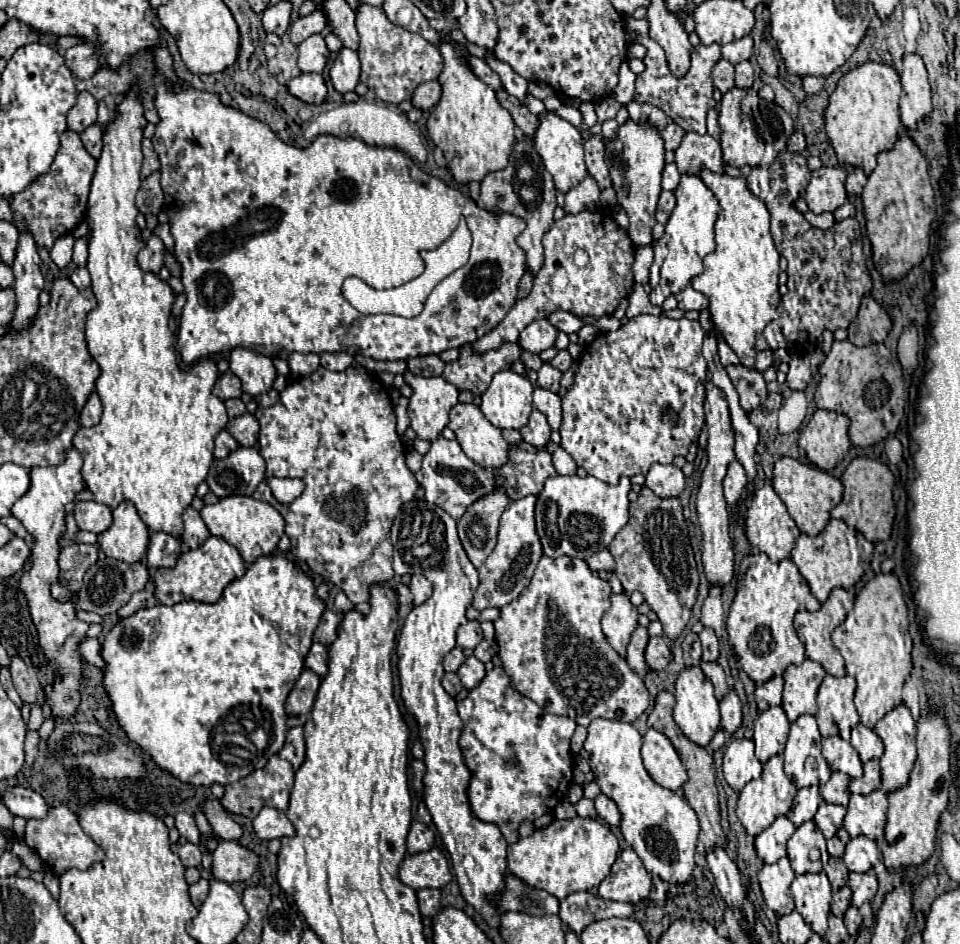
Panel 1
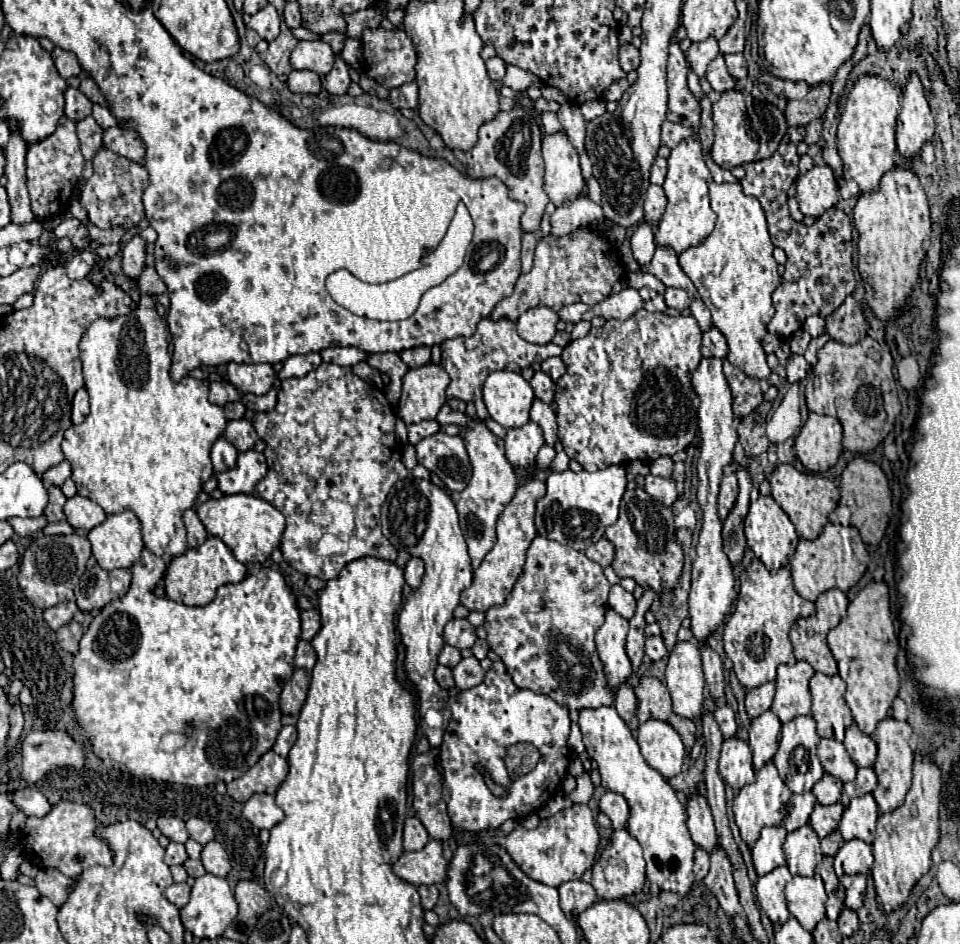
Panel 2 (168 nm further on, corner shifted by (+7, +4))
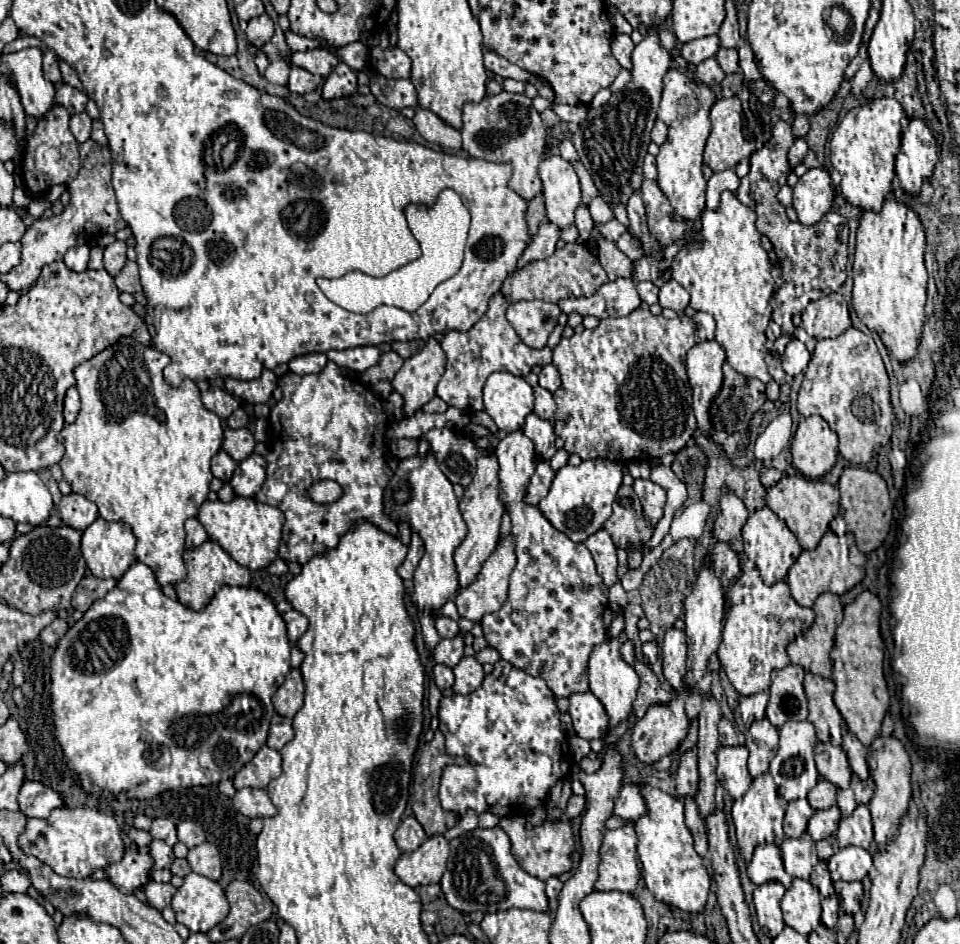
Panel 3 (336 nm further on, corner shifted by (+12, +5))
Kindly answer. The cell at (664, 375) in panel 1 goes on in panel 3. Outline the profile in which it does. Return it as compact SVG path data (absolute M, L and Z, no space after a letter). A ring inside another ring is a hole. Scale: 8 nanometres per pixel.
M635 309L627 317L601 319L601 323L595 329L585 329L581 335L573 335L569 339L563 337L559 341L559 345L553 349L553 363L557 365L559 375L561 375L561 387L553 393L553 399L557 403L555 435L565 441L563 449L571 455L579 455L583 461L587 461L587 459L611 459L611 461L621 461L621 463L627 463L627 461L633 461L633 459L639 459L639 457L645 459L645 461L653 461L653 459L663 457L665 453L677 453L679 449L683 449L697 429L697 421L695 421L695 415L693 415L689 379L687 379L687 373L685 373L685 357L687 357L687 351L693 345L695 345L695 325L693 325L691 317L683 315L683 317L675 317L675 319L665 319L663 315L657 317L657 315L653 315L651 311L645 311L645 309Z

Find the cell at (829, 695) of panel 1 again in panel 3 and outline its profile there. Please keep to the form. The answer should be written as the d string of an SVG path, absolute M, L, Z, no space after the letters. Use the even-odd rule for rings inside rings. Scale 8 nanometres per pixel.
M805 673L805 693L809 699L809 721L815 725L818 741L842 745L842 716L833 701L835 683L831 679Z

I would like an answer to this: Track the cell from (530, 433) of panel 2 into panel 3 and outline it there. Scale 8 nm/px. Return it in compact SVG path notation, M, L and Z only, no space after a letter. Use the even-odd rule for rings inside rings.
M521 431L507 433L499 445L495 447L495 455L499 459L499 481L501 481L501 501L509 509L513 529L511 533L517 537L515 553L517 553L517 565L511 573L509 581L509 597L503 603L503 607L495 613L487 613L481 619L483 635L489 643L489 647L497 649L499 655L515 665L517 669L533 675L543 677L549 689L557 699L569 697L573 693L587 693L589 681L587 681L587 661L595 645L603 643L607 637L605 625L603 625L603 611L607 599L607 587L603 585L595 561L589 553L589 549L583 543L573 543L563 533L551 527L551 523L541 515L537 507L531 507L523 503L523 489L529 483L529 477L535 471L535 465L539 461L533 441L525 437Z

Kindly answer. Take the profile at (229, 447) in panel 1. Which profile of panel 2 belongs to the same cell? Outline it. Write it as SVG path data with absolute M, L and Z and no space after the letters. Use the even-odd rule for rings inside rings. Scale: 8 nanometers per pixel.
M220 438L214 448L212 448L212 464L216 472L226 472L230 468L236 466L236 458L238 458L238 450L234 446L230 446L230 442L226 442L226 438Z

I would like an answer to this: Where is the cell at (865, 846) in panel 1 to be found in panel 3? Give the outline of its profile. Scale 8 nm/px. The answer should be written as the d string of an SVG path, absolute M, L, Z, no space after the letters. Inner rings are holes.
M843 847L829 859L831 877L843 881L861 881L869 873L871 865L871 855L863 847Z

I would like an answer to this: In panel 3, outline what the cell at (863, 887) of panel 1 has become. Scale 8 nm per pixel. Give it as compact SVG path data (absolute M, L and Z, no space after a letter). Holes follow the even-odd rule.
M835 881L835 891L841 897L841 907L845 913L853 915L861 909L861 899L863 899L863 885L859 881Z

